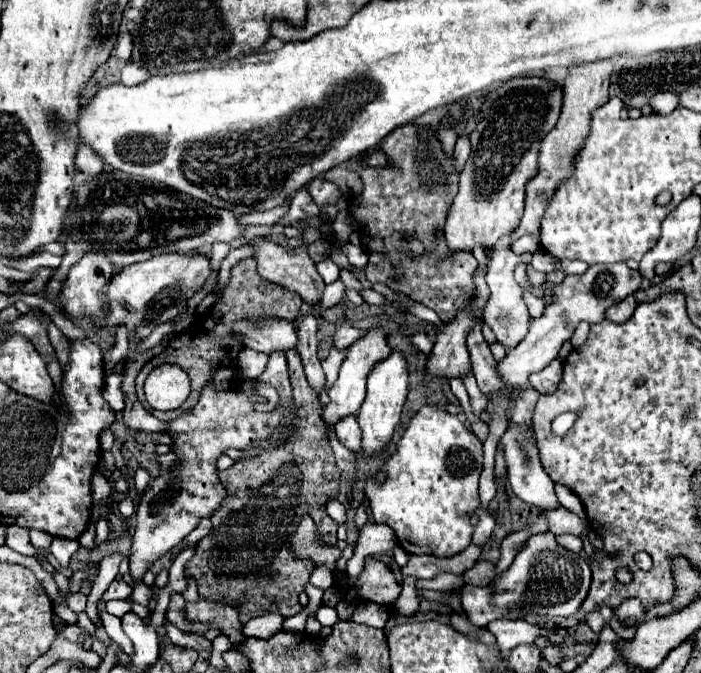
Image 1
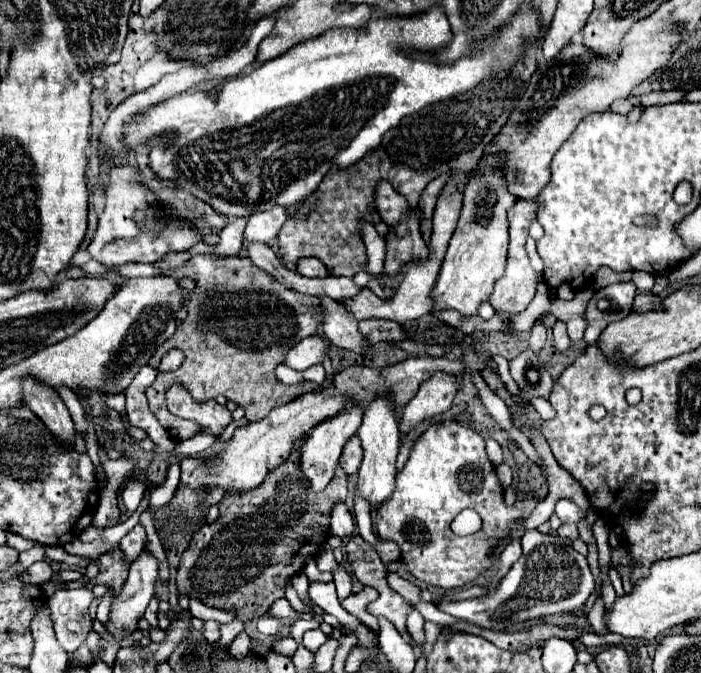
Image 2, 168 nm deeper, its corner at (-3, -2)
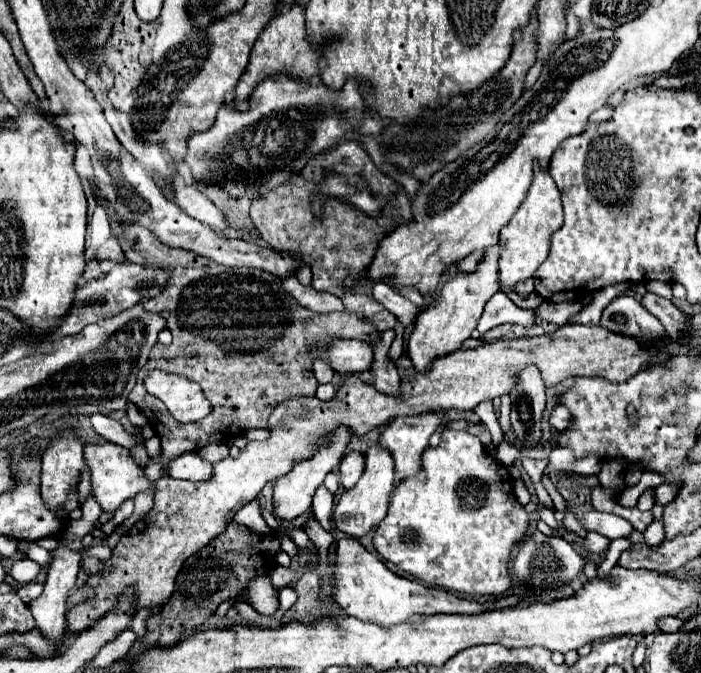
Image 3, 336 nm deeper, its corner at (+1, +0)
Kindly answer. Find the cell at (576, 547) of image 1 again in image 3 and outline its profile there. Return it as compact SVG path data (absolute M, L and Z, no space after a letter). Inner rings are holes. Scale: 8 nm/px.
M589 532L585 538L583 538L583 550L585 552L589 552L589 554L601 554L601 552L605 552L607 550L607 546L609 546L609 538L605 538L605 536L601 536L601 534L597 534L597 532Z

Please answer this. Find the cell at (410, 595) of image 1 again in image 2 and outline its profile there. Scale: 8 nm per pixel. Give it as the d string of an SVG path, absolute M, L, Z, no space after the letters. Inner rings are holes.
M413 610L407 616L407 630L409 630L409 634L413 636L413 640L419 646L423 646L423 640L425 640L425 636L423 636L423 624L425 624L425 620L423 620L423 616L417 610Z

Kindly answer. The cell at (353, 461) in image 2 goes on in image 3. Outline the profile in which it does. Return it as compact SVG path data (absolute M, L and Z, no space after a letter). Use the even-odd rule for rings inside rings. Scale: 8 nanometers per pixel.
M353 450L353 452L345 454L341 464L339 464L339 474L341 474L339 480L341 480L341 484L345 488L353 488L353 484L357 484L357 480L363 474L363 466L365 466L365 462L363 462L363 454L361 452Z

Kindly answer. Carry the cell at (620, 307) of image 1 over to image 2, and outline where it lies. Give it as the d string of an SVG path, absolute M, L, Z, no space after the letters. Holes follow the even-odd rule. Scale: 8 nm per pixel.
M641 292L635 296L635 310L637 312L651 312L651 310L661 310L661 308L663 308L663 300L655 294Z

